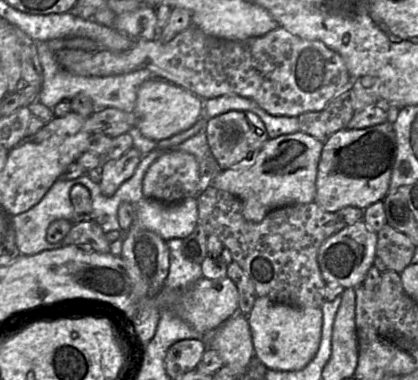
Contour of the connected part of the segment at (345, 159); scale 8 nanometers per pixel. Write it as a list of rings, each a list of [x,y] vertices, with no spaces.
[[[389,121],[362,129],[344,128],[333,133],[323,143],[314,202],[323,210],[335,213],[346,206],[365,209],[382,201],[389,190],[396,151],[396,133]]]

